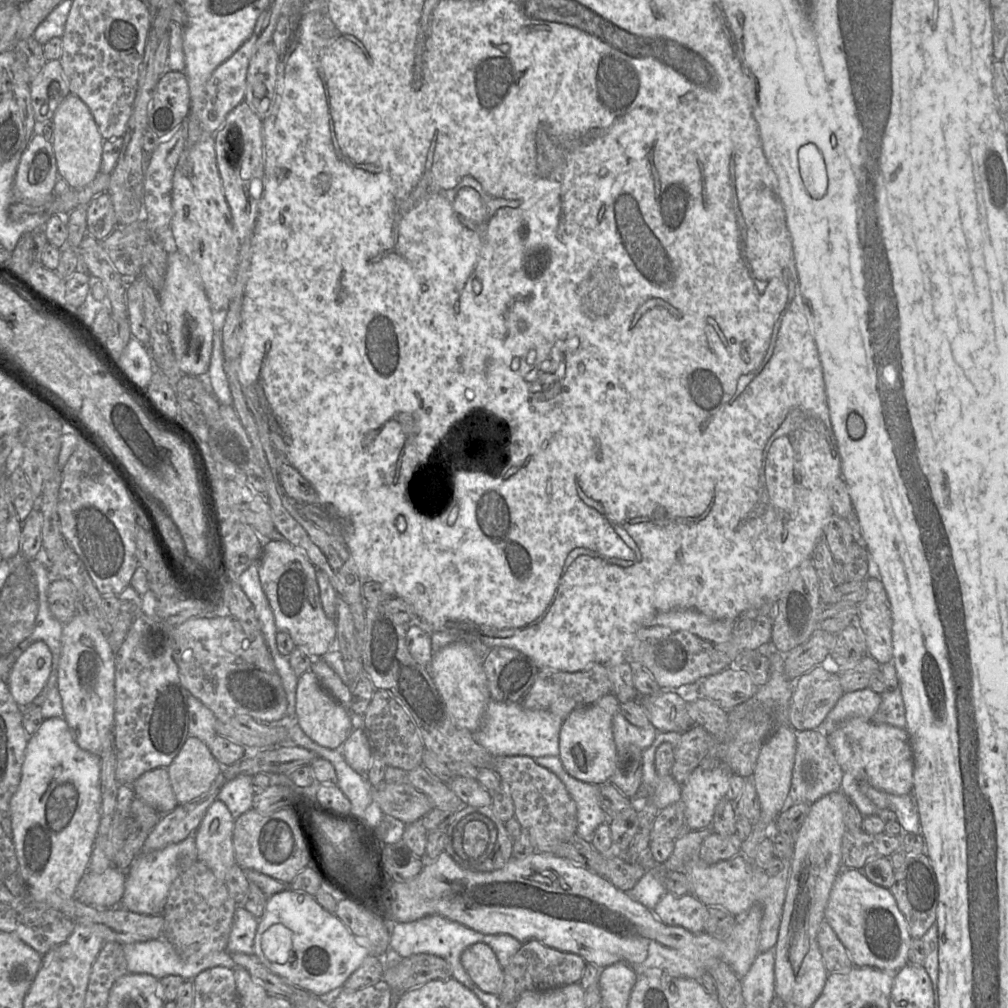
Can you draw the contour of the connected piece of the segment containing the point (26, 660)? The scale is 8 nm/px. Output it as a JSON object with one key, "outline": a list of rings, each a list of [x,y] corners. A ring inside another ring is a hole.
{"outline":[[[43,641],[32,643],[16,660],[7,685],[15,702],[24,708],[40,695],[52,670],[52,653]]]}

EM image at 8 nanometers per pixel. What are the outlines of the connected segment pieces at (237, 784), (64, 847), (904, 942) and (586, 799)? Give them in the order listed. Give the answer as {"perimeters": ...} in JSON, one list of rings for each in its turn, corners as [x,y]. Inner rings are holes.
{"perimeters":[[[[240,775],[224,783],[217,800],[222,801],[236,820],[252,809],[255,792],[252,787],[252,776]]],[[[63,717],[44,719],[38,731],[29,738],[25,759],[22,765],[21,781],[15,794],[12,796],[7,813],[11,821],[12,842],[14,844],[17,860],[20,866],[22,878],[31,896],[38,902],[44,902],[49,906],[61,910],[63,903],[76,897],[77,886],[87,871],[94,841],[100,823],[101,814],[101,762],[96,754],[81,749],[74,740],[71,730]]],[[[861,870],[840,871],[825,908],[825,920],[846,948],[853,965],[897,972],[909,963],[912,936],[893,894],[889,888],[872,883]]],[[[542,756],[536,762],[552,771],[565,785],[577,807],[577,834],[591,842],[597,827],[608,821],[600,805],[600,785],[582,782],[564,768],[559,756]]]]}

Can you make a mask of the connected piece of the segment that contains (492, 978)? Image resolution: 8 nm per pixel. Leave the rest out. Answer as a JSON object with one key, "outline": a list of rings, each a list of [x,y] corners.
{"outline":[[[476,943],[461,954],[461,964],[472,982],[482,991],[499,996],[503,990],[504,972],[494,951],[484,943]]]}

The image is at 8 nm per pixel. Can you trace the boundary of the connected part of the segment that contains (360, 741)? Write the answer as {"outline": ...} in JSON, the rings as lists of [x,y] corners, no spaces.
{"outline":[[[364,729],[353,730],[341,747],[348,765],[361,775],[366,775],[372,762],[372,749]]]}

